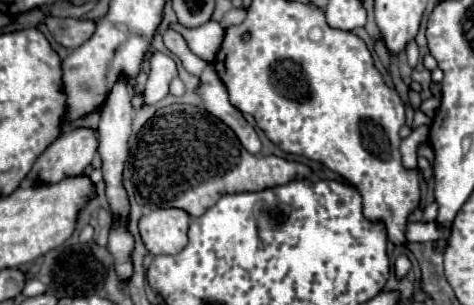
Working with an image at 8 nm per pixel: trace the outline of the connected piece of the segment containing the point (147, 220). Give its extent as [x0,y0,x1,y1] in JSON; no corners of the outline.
[138,209,190,255]

